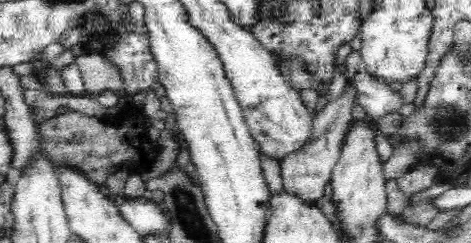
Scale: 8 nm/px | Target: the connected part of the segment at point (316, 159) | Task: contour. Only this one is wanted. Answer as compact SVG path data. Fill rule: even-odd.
M347 85L340 97L314 115L312 134L304 148L288 155L280 166L285 191L306 203L306 206L314 206L314 203L323 197L324 187L331 180L334 167L340 160L345 145L344 137L350 132L350 110L354 105L354 98L355 91Z

